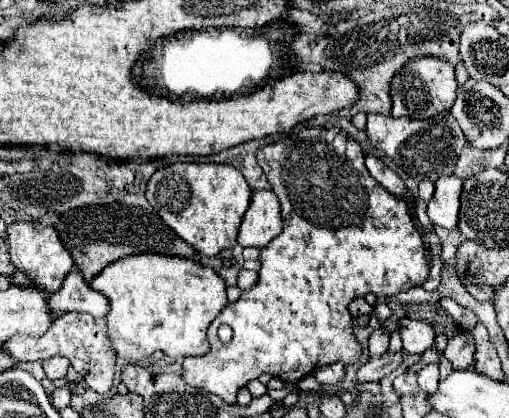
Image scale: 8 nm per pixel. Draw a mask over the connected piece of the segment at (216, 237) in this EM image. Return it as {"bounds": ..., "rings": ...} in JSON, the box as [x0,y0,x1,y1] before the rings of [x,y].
{"bounds":[146,163,252,257],"rings":[[[170,163],[170,165],[160,167],[160,169],[150,177],[150,181],[148,181],[148,185],[146,185],[146,199],[148,199],[148,203],[156,209],[156,213],[166,221],[166,225],[168,225],[170,229],[174,229],[186,243],[194,245],[196,251],[198,251],[200,255],[206,255],[206,257],[218,255],[222,249],[232,249],[232,247],[236,245],[238,227],[240,227],[240,221],[242,221],[242,217],[244,217],[244,213],[246,213],[246,209],[248,209],[248,203],[250,203],[248,199],[250,199],[250,195],[252,195],[252,189],[250,189],[250,193],[248,193],[248,183],[246,183],[244,175],[242,175],[236,167],[232,167],[232,165],[218,165],[218,163]]]}

